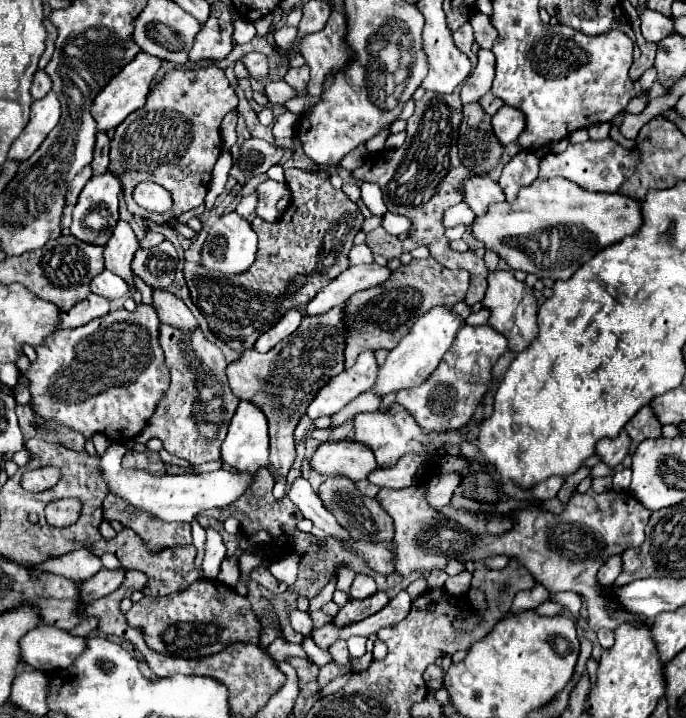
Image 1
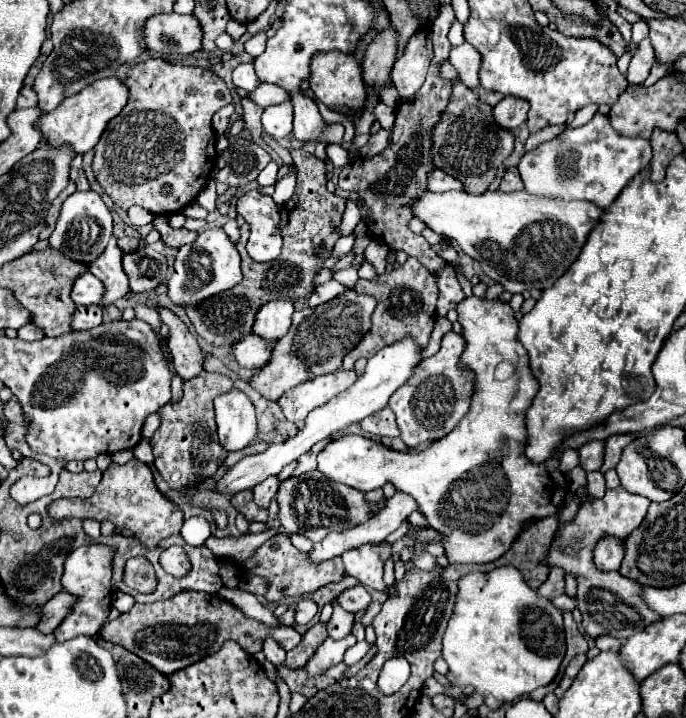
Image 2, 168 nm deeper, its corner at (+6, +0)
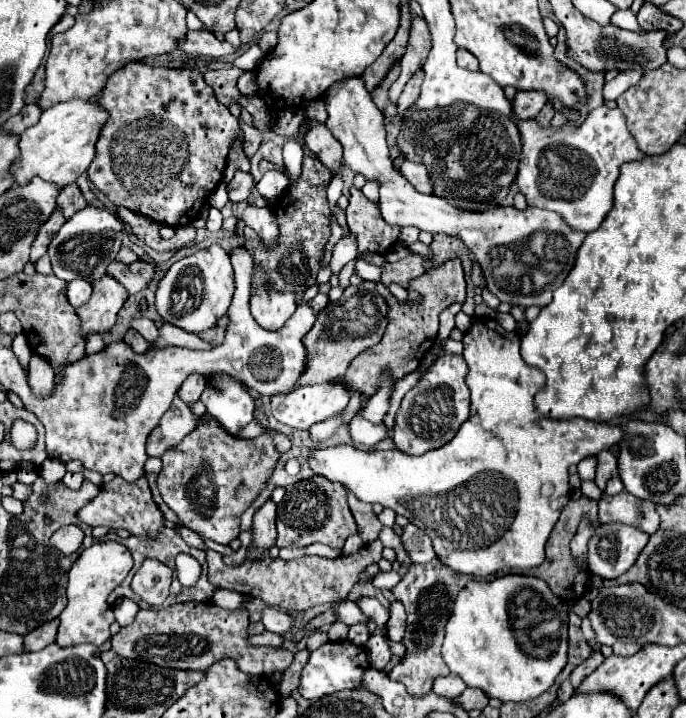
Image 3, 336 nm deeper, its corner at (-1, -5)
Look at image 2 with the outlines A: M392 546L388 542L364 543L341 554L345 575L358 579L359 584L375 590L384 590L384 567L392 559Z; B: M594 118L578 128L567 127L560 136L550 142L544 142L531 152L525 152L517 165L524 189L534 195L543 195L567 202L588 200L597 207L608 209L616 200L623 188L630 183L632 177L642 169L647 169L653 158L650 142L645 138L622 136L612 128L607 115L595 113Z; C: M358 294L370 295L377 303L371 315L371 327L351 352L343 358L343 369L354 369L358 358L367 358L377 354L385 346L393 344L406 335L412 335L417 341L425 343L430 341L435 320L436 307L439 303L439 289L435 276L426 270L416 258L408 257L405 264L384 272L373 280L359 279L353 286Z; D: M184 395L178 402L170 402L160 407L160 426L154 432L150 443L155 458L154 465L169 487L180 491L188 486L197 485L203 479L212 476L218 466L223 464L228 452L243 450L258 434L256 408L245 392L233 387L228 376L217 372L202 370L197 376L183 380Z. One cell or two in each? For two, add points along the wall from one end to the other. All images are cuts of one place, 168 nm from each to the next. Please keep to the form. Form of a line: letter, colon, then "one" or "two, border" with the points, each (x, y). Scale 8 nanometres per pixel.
A: one
B: one
C: one
D: two, border (233, 387), (226, 393), (220, 394), (212, 402), (216, 436), (219, 444), (227, 452)

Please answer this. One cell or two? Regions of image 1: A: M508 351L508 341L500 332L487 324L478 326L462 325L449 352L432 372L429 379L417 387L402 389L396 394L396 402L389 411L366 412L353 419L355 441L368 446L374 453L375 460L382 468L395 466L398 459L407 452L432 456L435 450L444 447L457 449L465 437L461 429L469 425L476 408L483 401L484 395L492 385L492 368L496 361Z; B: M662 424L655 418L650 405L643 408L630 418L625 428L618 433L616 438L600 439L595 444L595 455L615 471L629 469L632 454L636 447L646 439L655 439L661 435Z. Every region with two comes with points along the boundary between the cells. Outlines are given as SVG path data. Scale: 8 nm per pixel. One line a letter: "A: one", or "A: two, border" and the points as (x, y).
A: two, border (395, 403), (424, 432), (460, 429)
B: two, border (624, 429), (630, 440), (628, 451), (623, 459), (613, 467)

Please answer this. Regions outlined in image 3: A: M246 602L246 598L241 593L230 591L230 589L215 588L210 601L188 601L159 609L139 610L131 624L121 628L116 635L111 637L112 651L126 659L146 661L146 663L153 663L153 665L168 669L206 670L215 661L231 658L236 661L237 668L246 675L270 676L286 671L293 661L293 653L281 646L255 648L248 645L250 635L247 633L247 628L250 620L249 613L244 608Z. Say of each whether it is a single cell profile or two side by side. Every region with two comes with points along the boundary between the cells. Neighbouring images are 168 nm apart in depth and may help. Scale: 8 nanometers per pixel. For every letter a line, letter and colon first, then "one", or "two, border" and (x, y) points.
A: two, border (209, 601), (228, 609), (243, 607)

